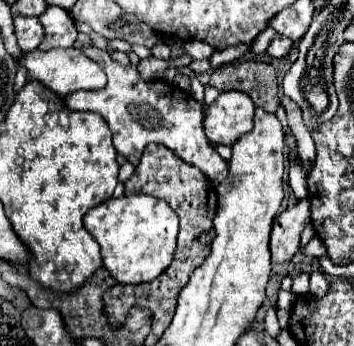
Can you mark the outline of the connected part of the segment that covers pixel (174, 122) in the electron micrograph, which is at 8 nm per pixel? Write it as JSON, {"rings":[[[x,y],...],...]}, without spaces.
{"rings":[[[82,47],[82,53],[104,67],[108,83],[100,91],[76,91],[64,97],[62,101],[68,109],[100,113],[112,131],[116,151],[124,155],[132,165],[140,163],[142,151],[148,143],[160,143],[172,149],[182,161],[198,167],[210,181],[214,181],[214,185],[224,181],[224,177],[228,175],[228,163],[216,153],[212,143],[206,139],[202,127],[204,109],[192,99],[190,93],[182,91],[174,83],[142,81],[134,65],[122,67],[120,63],[112,61],[106,51],[100,51],[96,47]]]}

